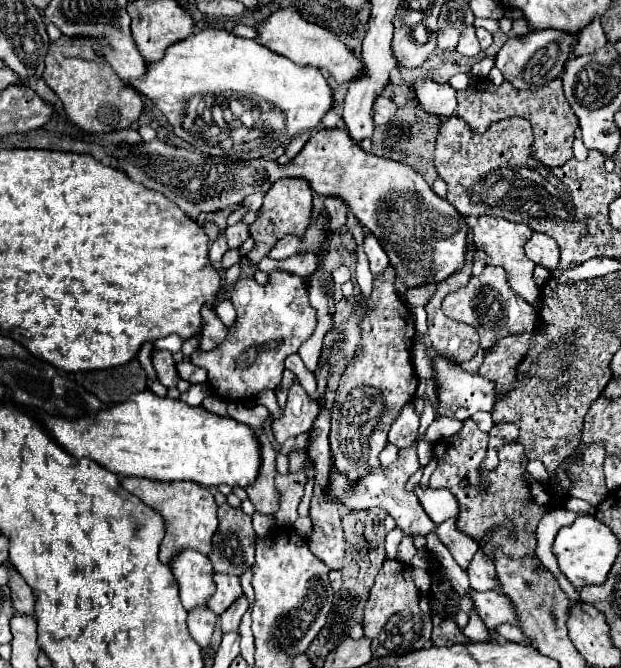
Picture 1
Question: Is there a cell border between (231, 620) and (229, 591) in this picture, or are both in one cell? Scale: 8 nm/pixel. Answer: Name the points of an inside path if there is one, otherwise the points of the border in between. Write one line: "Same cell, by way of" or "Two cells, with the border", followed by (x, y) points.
Two cells, with the border (220, 616), (222, 613), (227, 612), (227, 610), (231, 608), (231, 606), (235, 604), (236, 601), (239, 601), (244, 596)

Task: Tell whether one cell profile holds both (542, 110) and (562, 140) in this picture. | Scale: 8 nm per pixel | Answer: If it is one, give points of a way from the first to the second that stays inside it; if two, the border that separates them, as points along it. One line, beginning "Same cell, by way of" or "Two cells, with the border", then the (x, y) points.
Same cell, by way of (553, 122)

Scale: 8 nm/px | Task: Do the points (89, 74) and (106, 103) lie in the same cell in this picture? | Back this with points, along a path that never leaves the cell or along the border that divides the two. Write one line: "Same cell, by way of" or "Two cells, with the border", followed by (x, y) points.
Same cell, by way of (94, 89)

